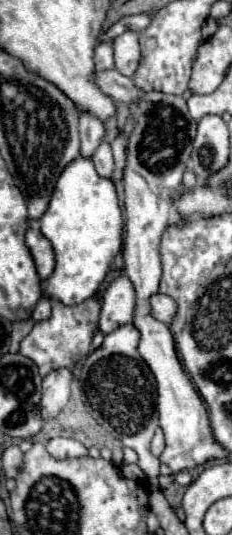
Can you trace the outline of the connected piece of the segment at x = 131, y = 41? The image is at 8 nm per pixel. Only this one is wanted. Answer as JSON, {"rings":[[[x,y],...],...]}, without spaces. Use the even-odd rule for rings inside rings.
{"rings":[[[125,31],[113,41],[113,49],[115,49],[115,69],[127,77],[133,77],[141,59],[137,33]]]}

